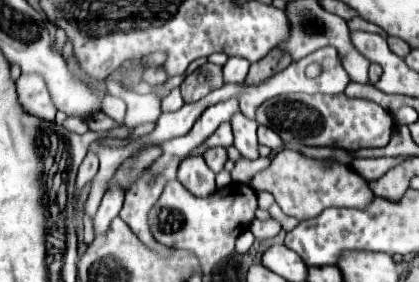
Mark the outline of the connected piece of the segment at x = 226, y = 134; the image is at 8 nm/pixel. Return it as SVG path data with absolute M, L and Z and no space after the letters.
M224 123L224 125L220 125L208 139L206 139L206 143L204 145L200 145L200 147L196 147L188 157L194 157L194 155L202 155L206 149L210 149L210 147L214 147L214 145L222 145L222 147L228 147L228 145L233 145L234 136L232 132L232 127L228 125L228 123Z

